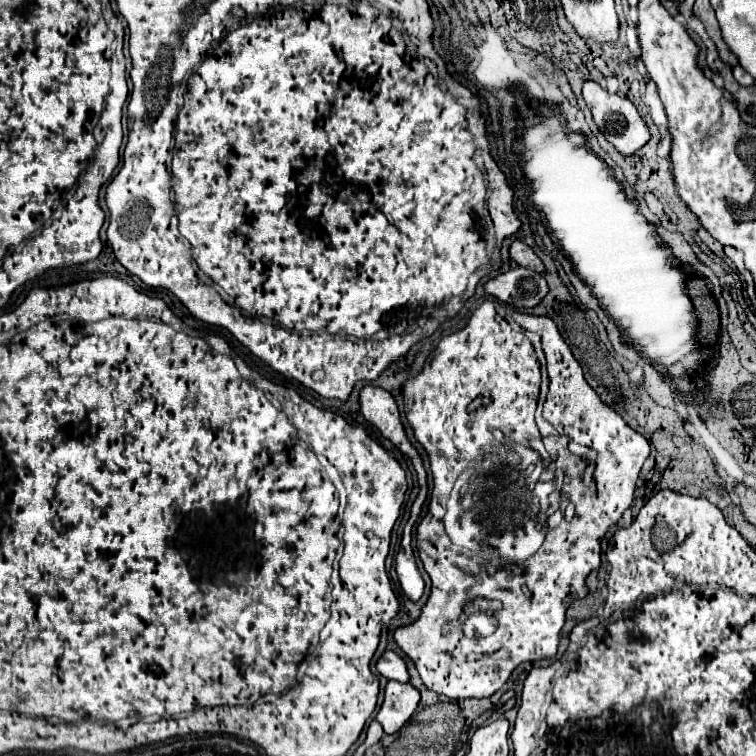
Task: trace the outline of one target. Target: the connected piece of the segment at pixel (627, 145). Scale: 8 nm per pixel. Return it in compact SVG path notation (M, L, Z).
M585 82L583 84L583 98L585 98L585 104L591 108L591 114L593 114L593 120L597 122L601 134L623 154L623 156L633 156L637 150L641 150L651 134L649 134L649 128L645 124L645 120L639 116L637 108L631 104L631 100L627 98L621 98L617 94L609 94L607 90L603 90L597 82Z

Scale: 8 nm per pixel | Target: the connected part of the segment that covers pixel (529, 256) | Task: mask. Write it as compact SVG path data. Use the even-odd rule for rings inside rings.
M515 240L515 242L511 244L511 248L509 248L509 254L511 254L511 258L513 258L519 266L529 268L529 270L535 270L535 272L539 272L539 274L545 274L543 262L539 260L539 256L537 256L525 242Z

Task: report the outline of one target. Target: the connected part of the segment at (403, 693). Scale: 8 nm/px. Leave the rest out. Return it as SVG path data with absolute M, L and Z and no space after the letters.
M389 680L385 688L385 702L377 712L377 722L383 726L385 734L395 734L415 712L421 696L415 686L399 684Z

